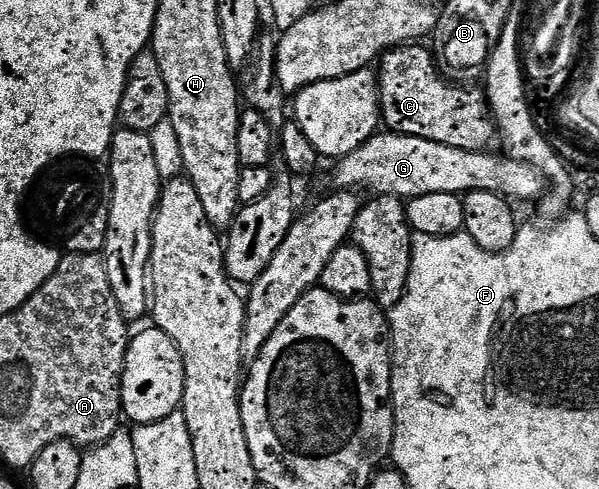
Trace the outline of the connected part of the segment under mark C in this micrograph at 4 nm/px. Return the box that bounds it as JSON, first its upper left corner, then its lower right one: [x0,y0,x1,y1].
[378,42,498,152]

